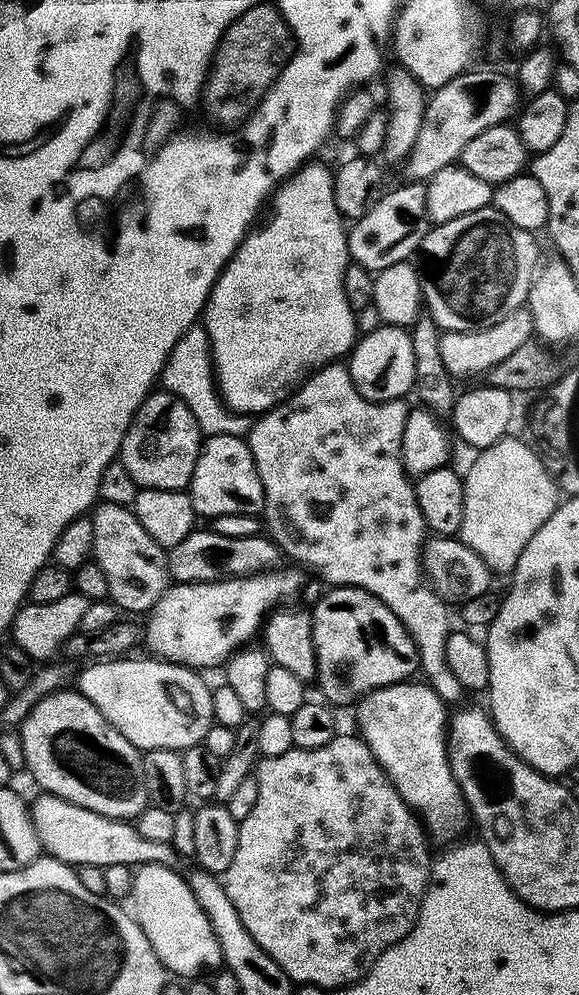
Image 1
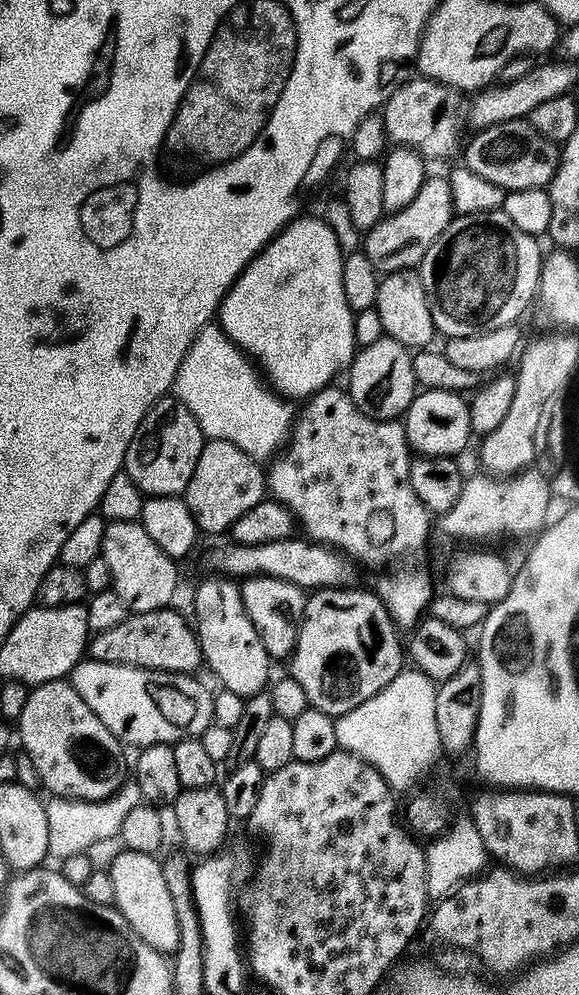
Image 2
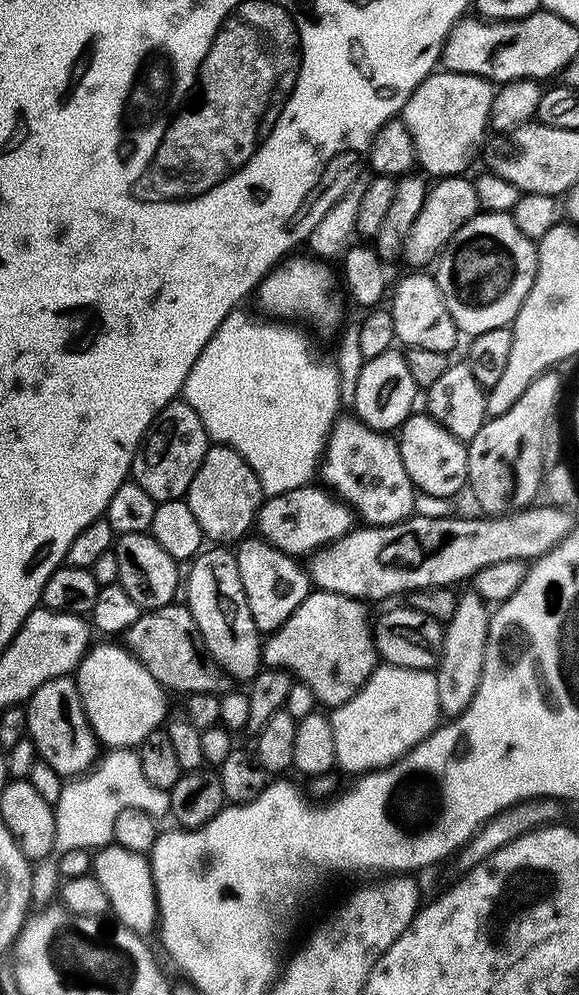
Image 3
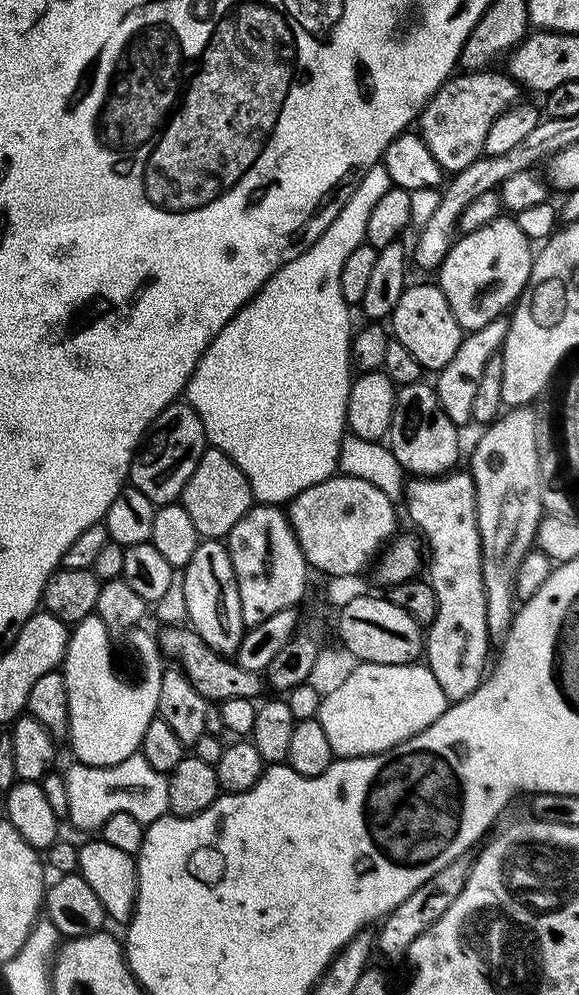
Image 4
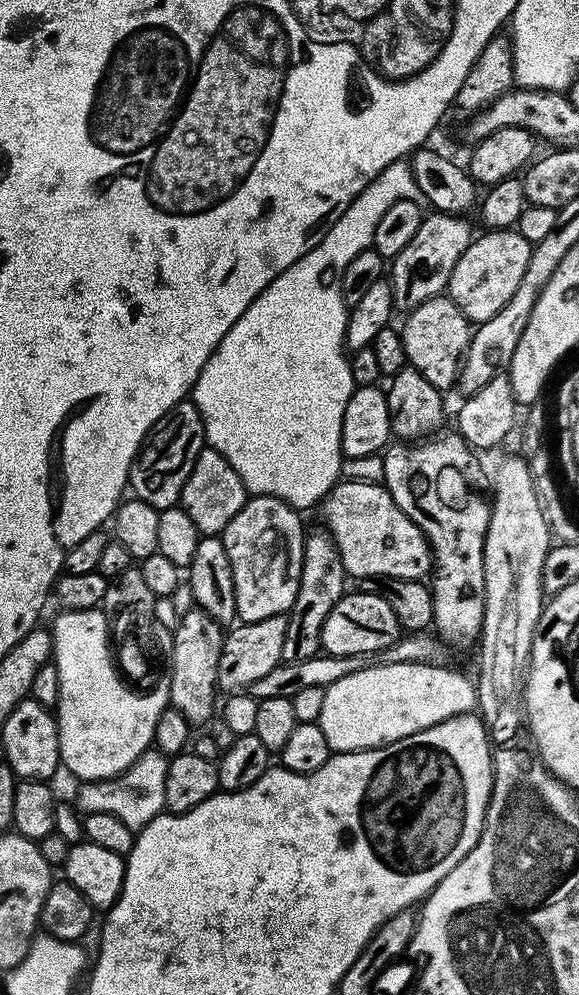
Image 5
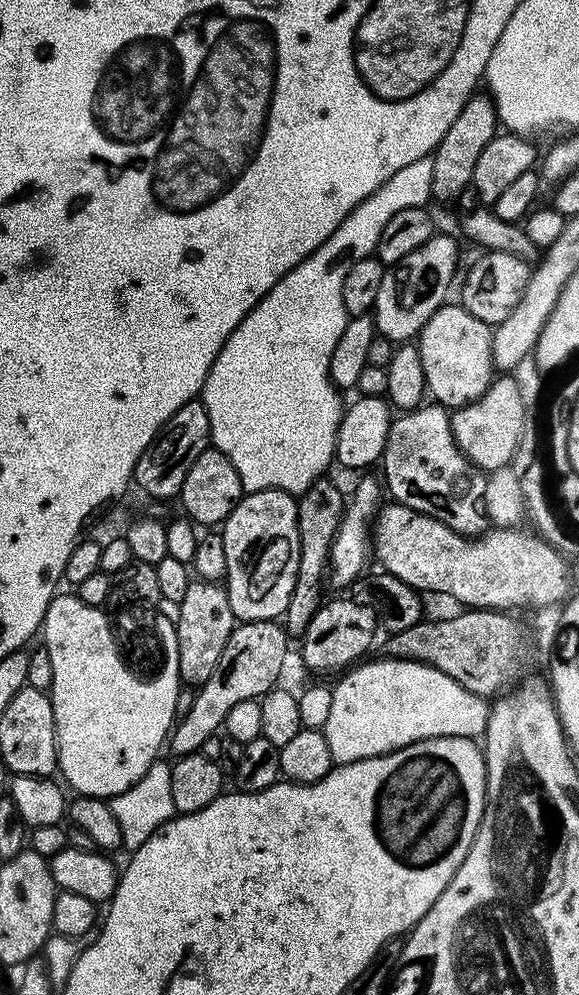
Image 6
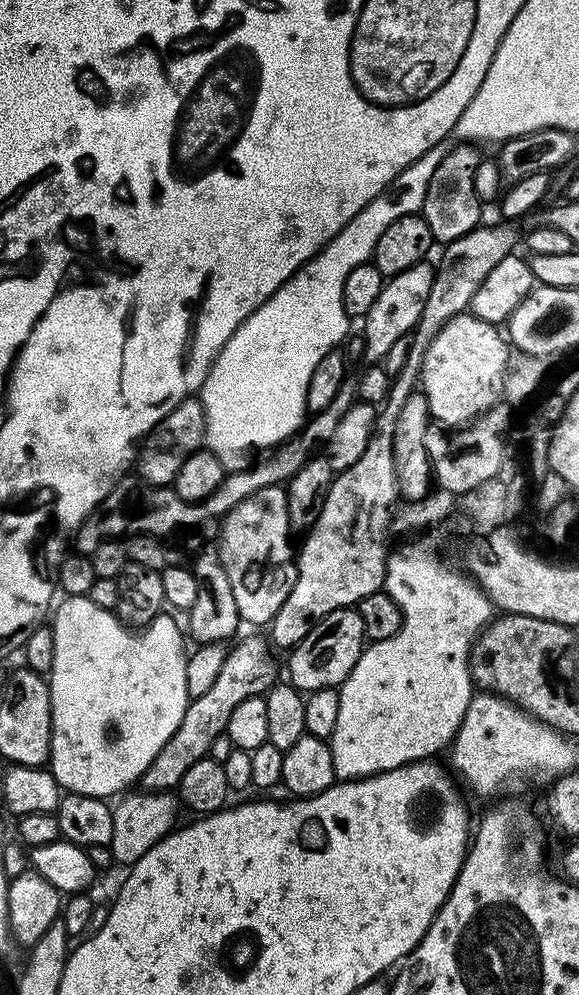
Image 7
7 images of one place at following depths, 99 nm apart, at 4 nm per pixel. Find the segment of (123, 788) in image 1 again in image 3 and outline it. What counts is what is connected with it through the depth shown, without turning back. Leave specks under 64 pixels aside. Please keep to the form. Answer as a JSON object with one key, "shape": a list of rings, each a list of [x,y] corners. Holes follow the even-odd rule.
{"shape":[[[71,675],[59,676],[42,686],[26,702],[27,739],[34,742],[39,759],[45,760],[62,778],[80,777],[97,763],[98,741],[84,713],[80,692]]]}

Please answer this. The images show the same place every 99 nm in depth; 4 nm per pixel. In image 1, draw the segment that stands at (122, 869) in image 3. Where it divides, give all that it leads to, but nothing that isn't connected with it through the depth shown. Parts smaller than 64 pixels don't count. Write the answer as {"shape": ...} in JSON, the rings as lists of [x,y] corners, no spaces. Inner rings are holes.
{"shape":[[[142,864],[132,873],[131,907],[136,921],[146,934],[154,954],[163,962],[169,973],[177,972],[185,978],[208,974],[211,968],[219,969],[220,947],[210,926],[210,918],[202,910],[198,898],[183,875],[167,864]]]}

